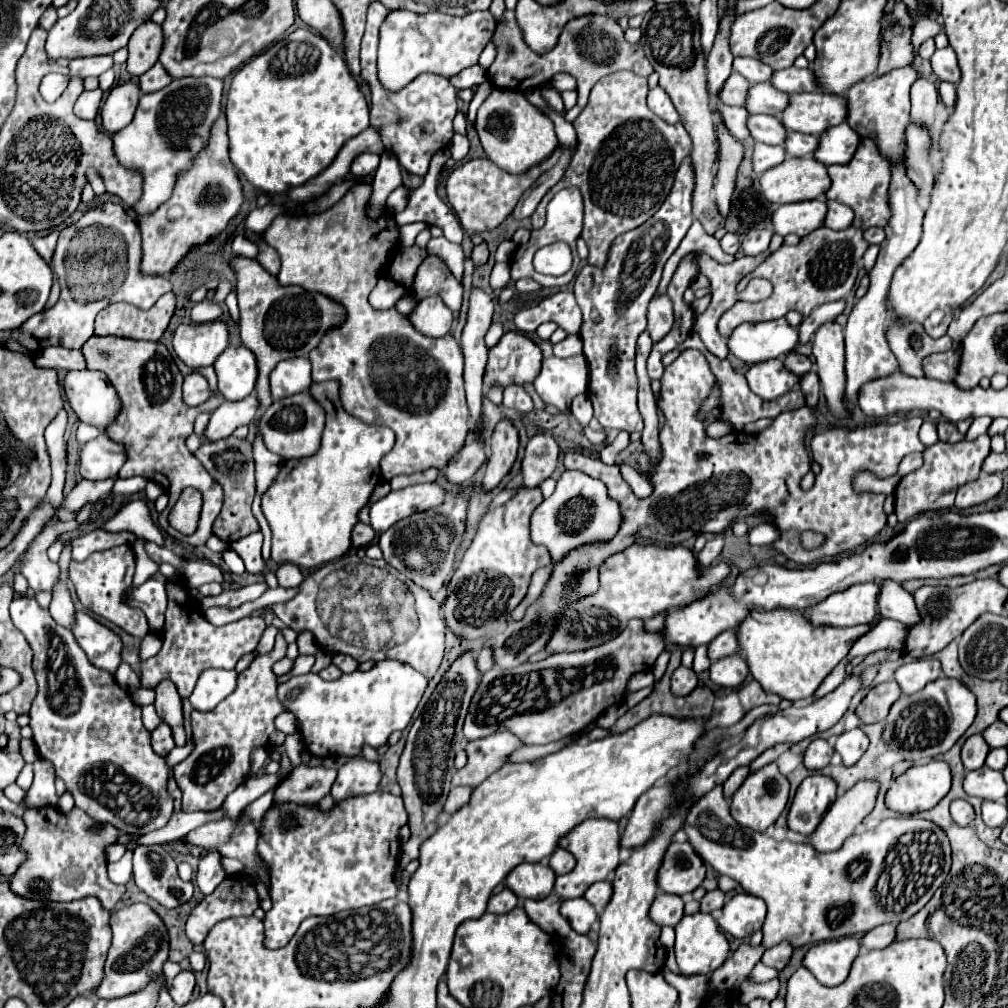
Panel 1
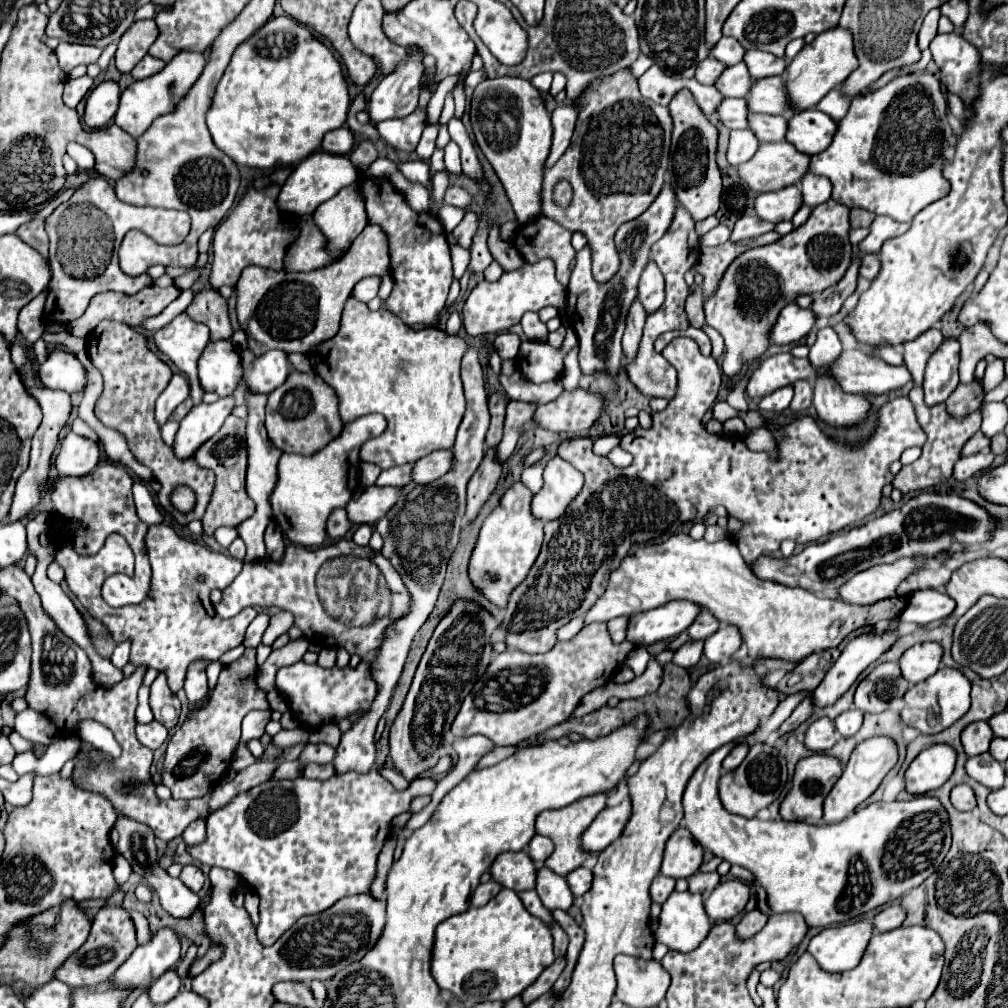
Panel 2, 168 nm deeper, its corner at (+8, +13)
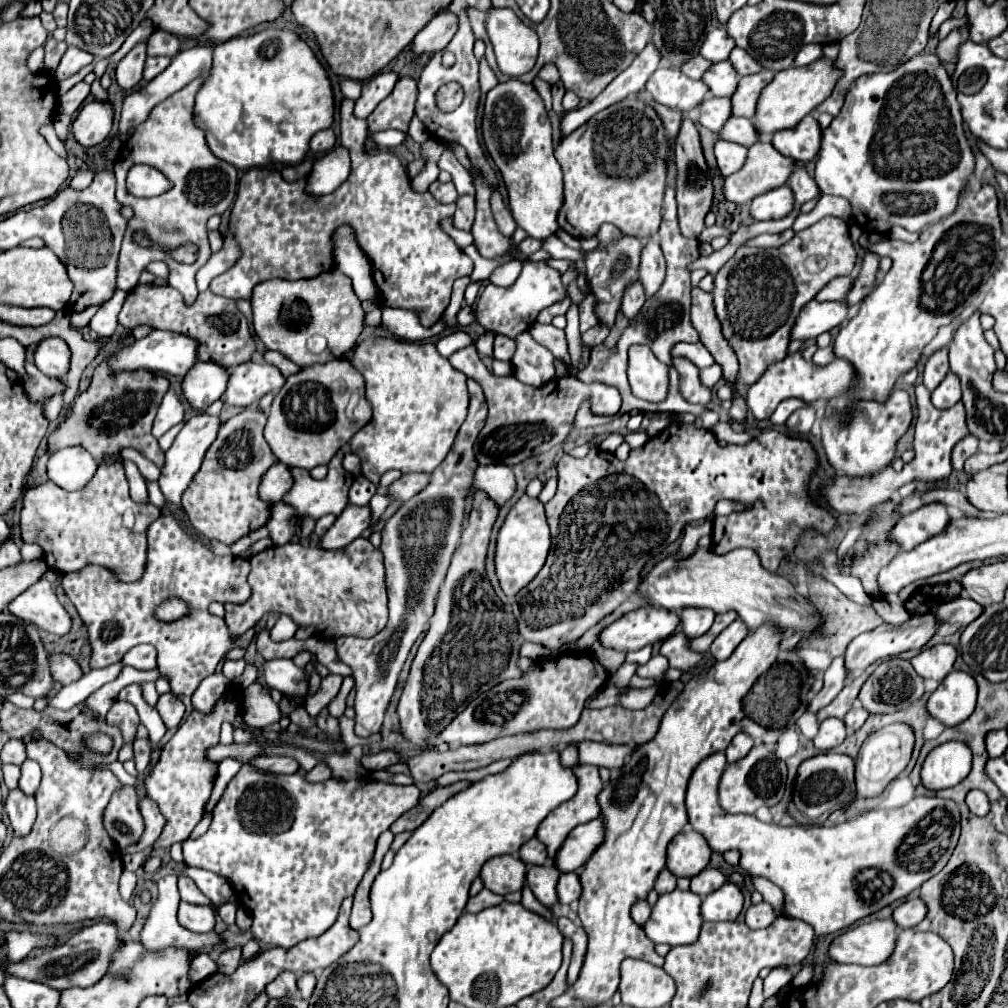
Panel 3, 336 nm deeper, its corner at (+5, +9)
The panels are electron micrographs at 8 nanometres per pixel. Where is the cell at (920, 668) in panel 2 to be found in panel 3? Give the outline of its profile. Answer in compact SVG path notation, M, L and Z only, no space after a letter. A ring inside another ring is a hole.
M937 644L933 648L921 650L911 660L911 664L913 664L913 668L915 668L915 672L919 676L941 682L953 670L955 660L957 660L955 646L951 646L951 644Z

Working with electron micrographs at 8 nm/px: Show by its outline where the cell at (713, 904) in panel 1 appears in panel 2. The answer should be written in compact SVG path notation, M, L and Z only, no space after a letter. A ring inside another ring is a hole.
M710 872L710 874L694 874L690 876L690 892L698 892L702 896L708 896L718 884L720 884L720 876L718 872Z

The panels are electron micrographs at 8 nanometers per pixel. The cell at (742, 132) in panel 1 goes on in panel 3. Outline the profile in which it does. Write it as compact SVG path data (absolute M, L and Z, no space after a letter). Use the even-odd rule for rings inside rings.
M657 68L647 80L645 90L659 102L679 110L695 110L699 100L705 98L709 88L701 80L691 80L679 68Z

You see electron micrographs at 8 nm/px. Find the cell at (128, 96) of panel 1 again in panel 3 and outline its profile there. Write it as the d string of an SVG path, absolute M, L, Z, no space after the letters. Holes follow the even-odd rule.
M93 100L85 104L79 116L73 120L71 134L81 146L91 148L101 144L109 136L111 124L113 124L113 106L109 102Z

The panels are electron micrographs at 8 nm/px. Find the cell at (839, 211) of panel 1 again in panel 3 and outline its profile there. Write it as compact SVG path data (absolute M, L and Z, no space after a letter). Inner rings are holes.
M803 168L793 170L793 174L787 180L787 186L793 190L797 204L803 204L819 194L819 188L815 188L815 180L811 180L811 176Z

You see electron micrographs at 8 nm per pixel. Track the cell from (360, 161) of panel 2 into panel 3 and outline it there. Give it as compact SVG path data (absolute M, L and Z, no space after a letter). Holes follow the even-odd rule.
M341 100L341 134L339 142L351 150L351 174L349 178L331 194L311 196L305 192L307 178L287 182L279 170L273 168L251 168L239 180L237 198L231 210L229 228L235 230L237 242L243 250L243 256L237 260L233 268L225 274L217 276L211 282L211 290L219 296L233 300L251 300L253 288L271 278L285 280L301 280L313 278L323 272L329 272L335 266L333 258L333 232L341 226L349 226L355 234L355 242L365 252L373 268L373 280L379 290L379 300L389 308L411 308L421 314L421 324L425 328L433 326L441 320L445 308L451 300L453 282L461 276L469 276L473 272L473 262L469 256L459 250L459 246L441 230L439 220L445 216L453 216L455 204L439 204L429 192L415 192L411 188L409 174L401 160L391 152L365 152L361 150L365 144L367 120L359 120L353 116L355 100Z

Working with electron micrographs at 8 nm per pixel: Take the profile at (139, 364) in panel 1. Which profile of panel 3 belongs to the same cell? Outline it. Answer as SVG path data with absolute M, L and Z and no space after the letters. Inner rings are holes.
M101 362L95 368L91 386L79 394L65 416L57 420L57 426L47 438L47 450L55 452L67 446L81 446L89 450L95 460L103 460L103 456L113 456L113 452L119 456L123 448L135 448L161 468L165 454L151 434L151 424L167 390L169 380L165 376L145 370L113 374L107 362Z

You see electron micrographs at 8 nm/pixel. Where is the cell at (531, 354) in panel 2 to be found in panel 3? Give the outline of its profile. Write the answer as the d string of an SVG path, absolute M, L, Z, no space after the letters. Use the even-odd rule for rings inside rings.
M525 330L517 338L517 352L511 358L513 376L529 386L545 384L555 376L555 364L553 354L533 340L533 336Z

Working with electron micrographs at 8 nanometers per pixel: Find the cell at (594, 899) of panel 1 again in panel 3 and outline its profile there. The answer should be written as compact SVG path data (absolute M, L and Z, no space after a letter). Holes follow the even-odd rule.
M575 872L571 874L561 874L557 880L557 900L559 904L571 904L579 898L579 878Z

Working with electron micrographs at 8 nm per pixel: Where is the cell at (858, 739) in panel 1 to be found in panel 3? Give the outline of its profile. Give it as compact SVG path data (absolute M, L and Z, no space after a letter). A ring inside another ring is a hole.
M851 708L845 714L845 724L847 724L849 730L859 730L865 724L867 716L869 716L869 712L865 708Z

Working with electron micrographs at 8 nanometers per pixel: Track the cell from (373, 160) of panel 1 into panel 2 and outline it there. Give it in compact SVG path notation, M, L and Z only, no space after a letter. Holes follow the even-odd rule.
M342 126L338 130L332 130L324 136L322 140L322 150L324 152L330 152L330 154L340 154L340 156L346 156L354 150L354 144L356 144L356 138L354 134L350 132L350 128Z

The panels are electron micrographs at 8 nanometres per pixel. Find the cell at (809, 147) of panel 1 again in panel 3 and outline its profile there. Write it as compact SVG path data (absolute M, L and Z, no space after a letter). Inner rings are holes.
M731 116L725 126L717 132L717 136L721 140L729 140L729 142L737 142L737 144L743 144L743 146L751 146L755 144L757 140L761 140L755 132L755 128L751 128L751 120L747 118L735 118Z

